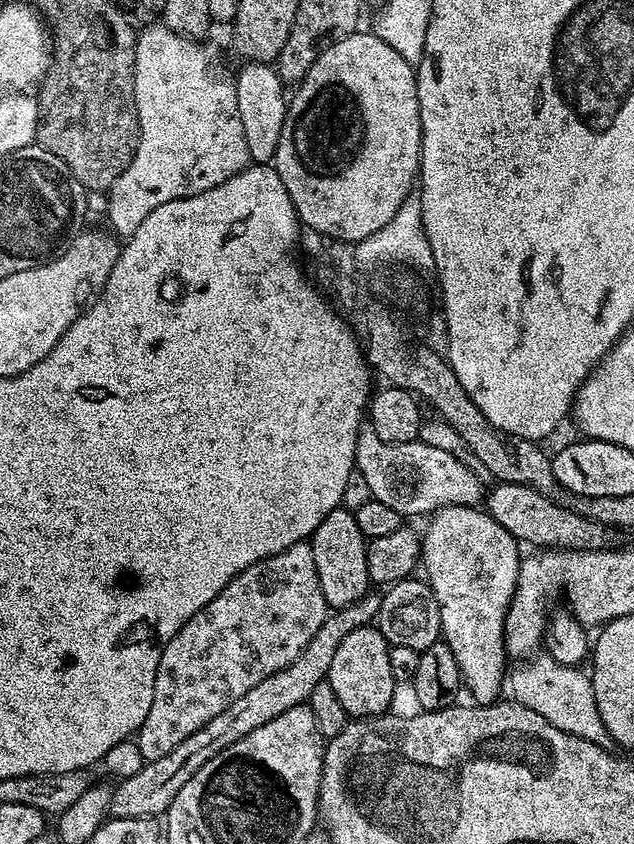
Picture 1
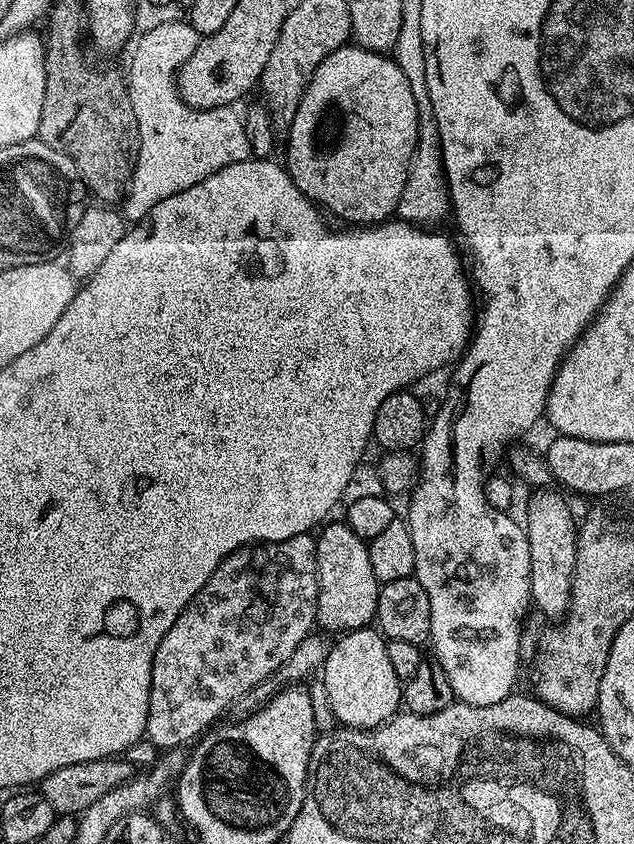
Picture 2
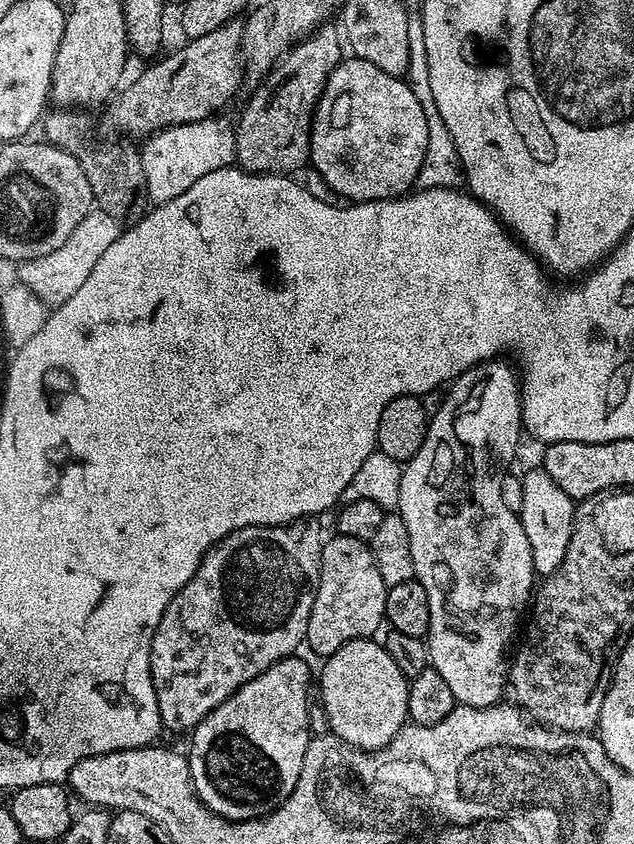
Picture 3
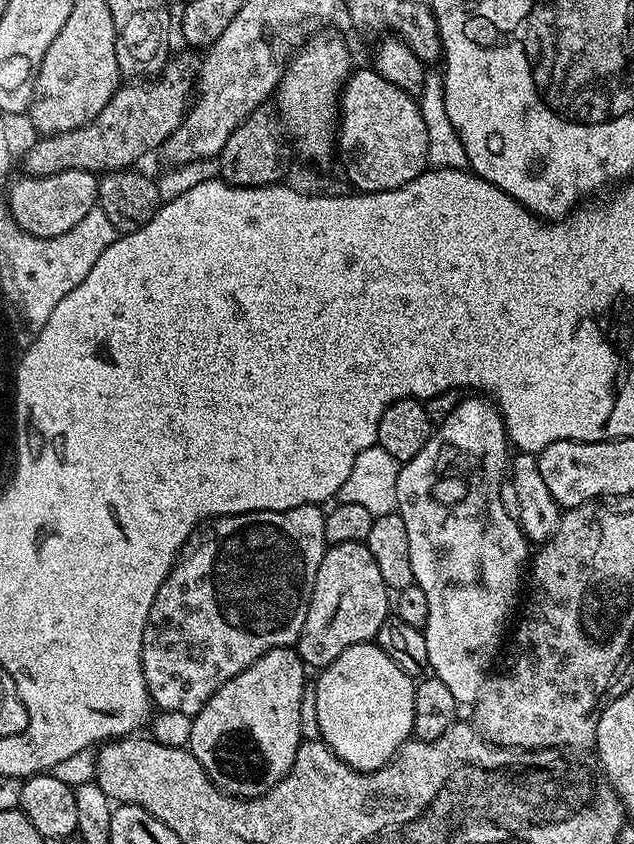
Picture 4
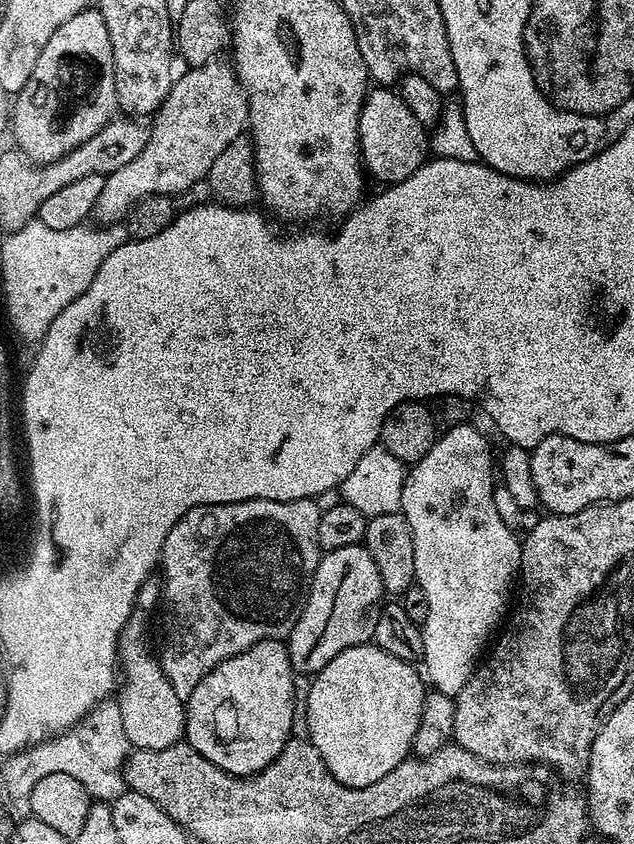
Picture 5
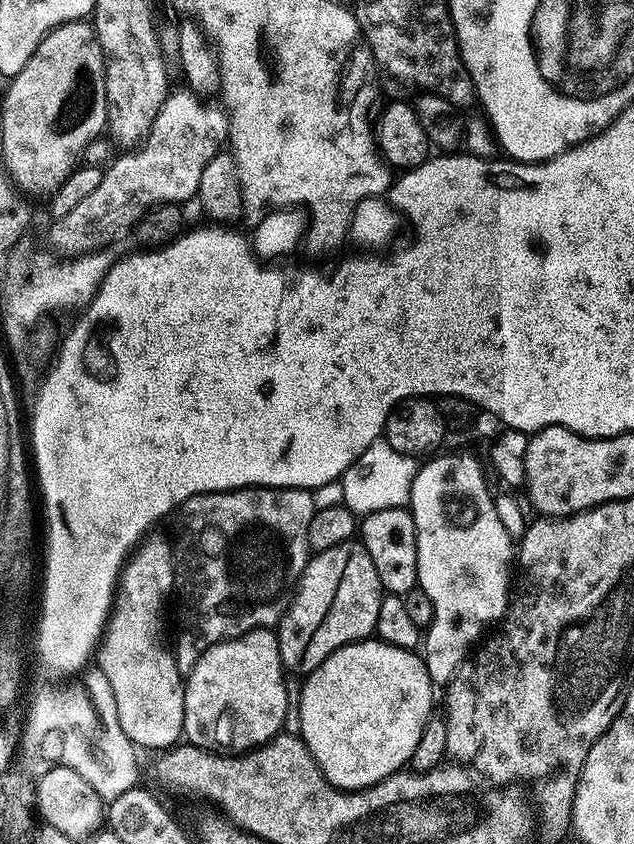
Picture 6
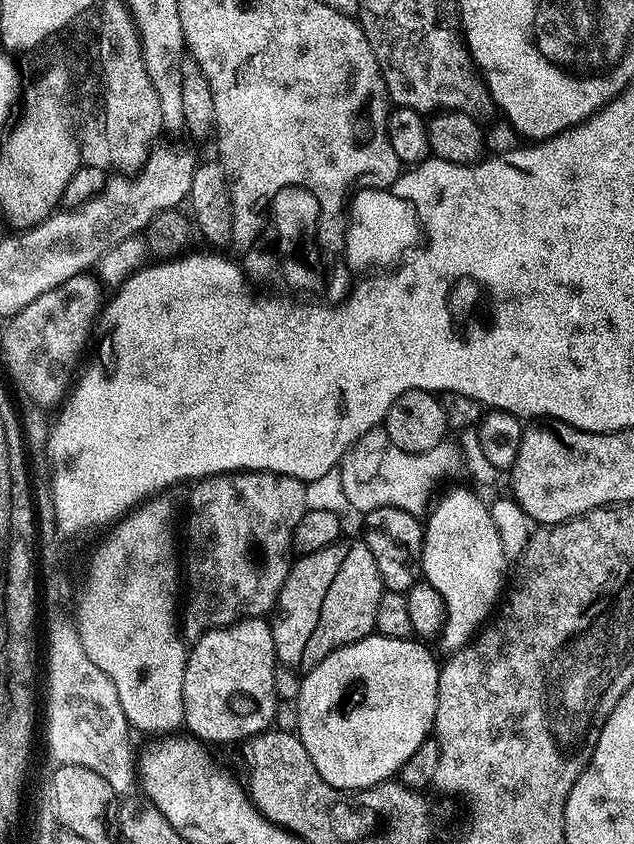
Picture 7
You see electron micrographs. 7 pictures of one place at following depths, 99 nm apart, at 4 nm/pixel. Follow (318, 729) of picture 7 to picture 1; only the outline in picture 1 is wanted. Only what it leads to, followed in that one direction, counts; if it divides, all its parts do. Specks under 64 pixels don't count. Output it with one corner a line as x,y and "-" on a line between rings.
375,626
356,628
346,638
342,646
334,653
334,662
330,662
328,683
338,696
347,715
352,718
378,716
389,711
392,695
398,691
394,674
390,674
390,645
380,629

